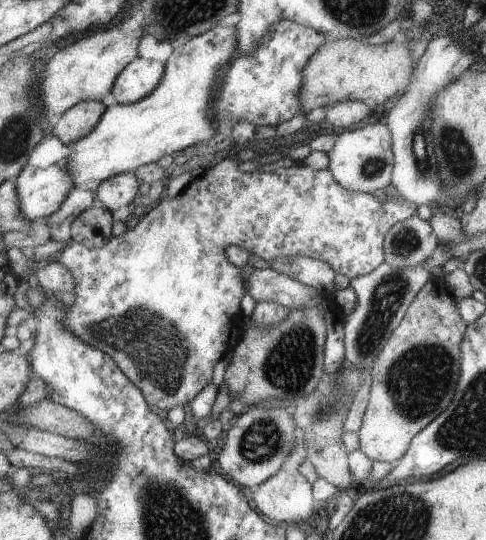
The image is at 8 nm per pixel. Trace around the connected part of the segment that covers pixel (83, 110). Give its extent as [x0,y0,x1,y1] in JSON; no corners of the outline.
[51,100,107,145]

